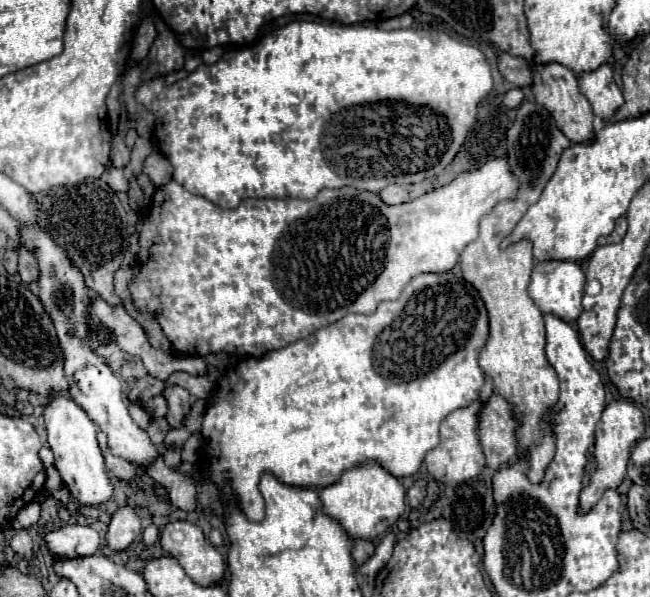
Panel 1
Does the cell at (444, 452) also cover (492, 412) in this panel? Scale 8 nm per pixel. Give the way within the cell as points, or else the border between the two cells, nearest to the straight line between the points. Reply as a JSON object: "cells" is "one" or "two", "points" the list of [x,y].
{"cells":"two","points":[[484,467],[484,455],[479,438],[477,437],[478,416],[484,402],[493,392]]}

